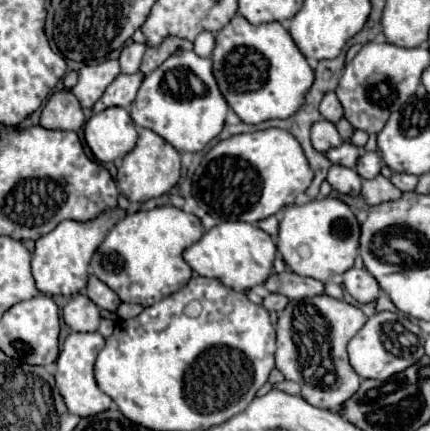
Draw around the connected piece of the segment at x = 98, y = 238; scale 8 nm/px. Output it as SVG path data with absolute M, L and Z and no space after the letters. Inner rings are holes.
M117 206L113 210L105 210L105 214L99 214L97 218L93 218L93 222L65 220L53 232L41 236L35 242L35 252L33 252L33 262L31 262L37 288L45 294L63 294L63 296L79 294L87 286L89 262L95 250L103 242L105 234L113 228L113 224L127 214L129 214L127 210Z

